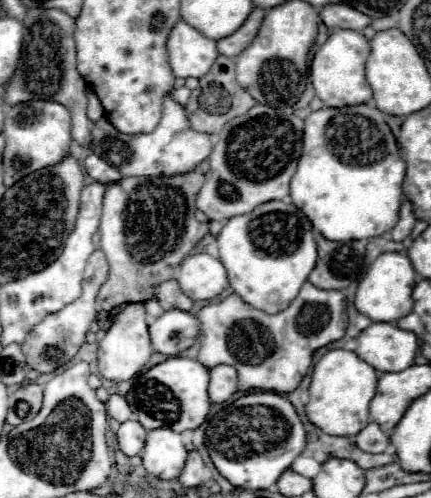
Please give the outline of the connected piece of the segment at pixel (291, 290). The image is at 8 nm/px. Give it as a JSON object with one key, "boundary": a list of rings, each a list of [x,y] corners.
{"boundary":[[[268,201],[250,213],[228,219],[218,235],[218,249],[234,293],[264,313],[286,309],[316,265],[312,223],[288,201]]]}

